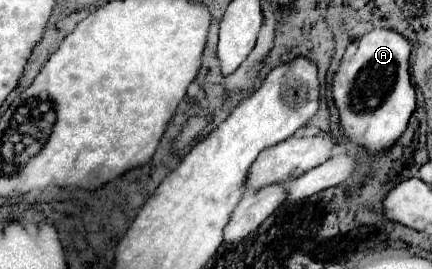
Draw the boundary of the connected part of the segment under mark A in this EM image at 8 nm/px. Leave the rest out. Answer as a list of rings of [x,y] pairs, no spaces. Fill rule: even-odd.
[[[374,28],[360,40],[350,42],[332,82],[332,98],[340,112],[342,130],[370,152],[390,148],[416,108],[416,94],[410,82],[412,44],[396,30]]]

